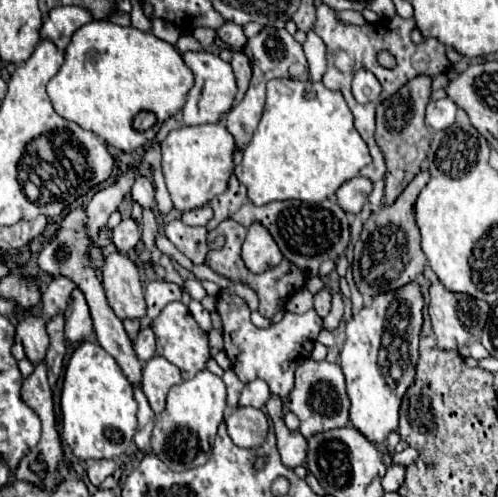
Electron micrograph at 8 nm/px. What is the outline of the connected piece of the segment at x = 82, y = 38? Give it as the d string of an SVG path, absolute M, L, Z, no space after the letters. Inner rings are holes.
M97 20L73 34L71 44L65 48L63 66L47 84L47 94L57 114L81 128L93 130L109 146L133 152L149 142L167 118L183 110L191 86L193 74L169 42L133 26L123 28ZM141 110L157 116L157 126L147 132L133 128L133 118Z

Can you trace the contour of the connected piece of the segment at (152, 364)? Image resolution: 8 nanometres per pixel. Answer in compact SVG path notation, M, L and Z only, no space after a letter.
M153 356L143 368L143 392L155 414L163 412L167 390L183 382L181 372L175 364L167 362L163 356Z

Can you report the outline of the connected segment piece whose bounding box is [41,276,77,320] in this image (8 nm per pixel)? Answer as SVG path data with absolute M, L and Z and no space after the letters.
M57 276L51 284L49 284L49 288L45 290L45 294L43 294L43 316L49 320L51 316L55 316L57 312L63 312L65 310L65 306L67 306L67 302L69 302L69 296L71 296L71 292L75 290L77 286L75 286L75 282L71 282L71 278L67 278L67 276Z

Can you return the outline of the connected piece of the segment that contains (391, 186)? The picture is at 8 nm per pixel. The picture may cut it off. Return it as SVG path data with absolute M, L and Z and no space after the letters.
M419 76L401 86L389 100L381 102L377 106L377 144L385 154L387 162L387 174L385 174L385 202L393 204L397 196L405 190L405 186L411 182L411 178L421 170L421 164L429 150L429 138L427 136L427 124L425 124L425 106L431 98L431 78Z

